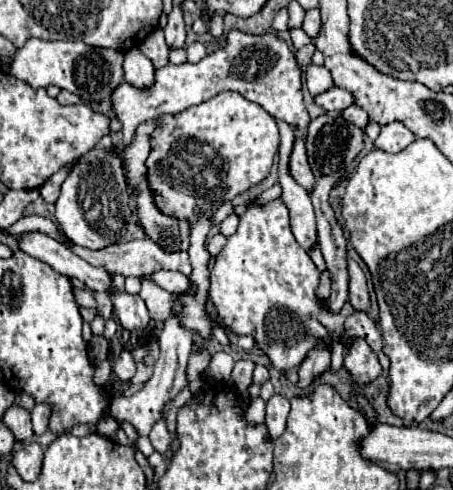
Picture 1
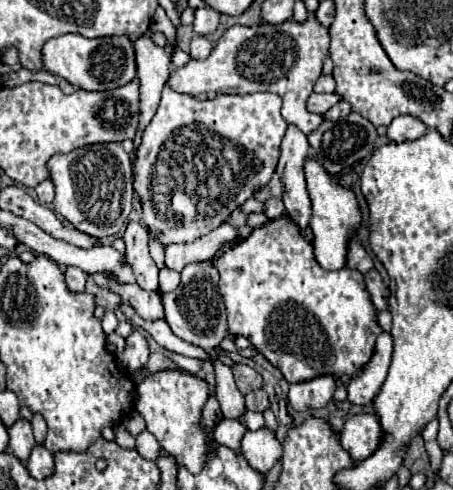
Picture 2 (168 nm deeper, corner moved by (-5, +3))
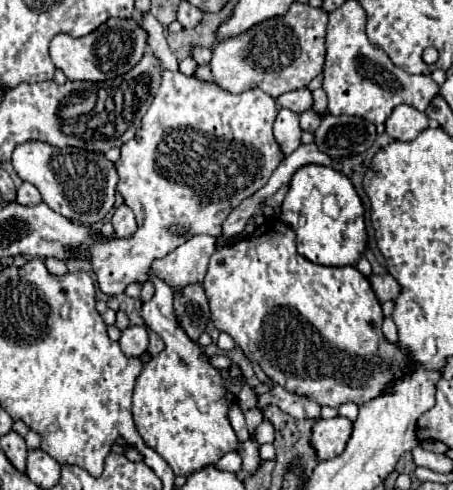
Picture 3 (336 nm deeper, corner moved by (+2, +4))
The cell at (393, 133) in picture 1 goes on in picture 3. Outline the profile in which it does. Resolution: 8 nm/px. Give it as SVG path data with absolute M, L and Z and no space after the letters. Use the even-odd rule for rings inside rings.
M409 105L395 107L389 119L385 121L387 135L397 141L413 141L427 127L429 127L427 115Z

